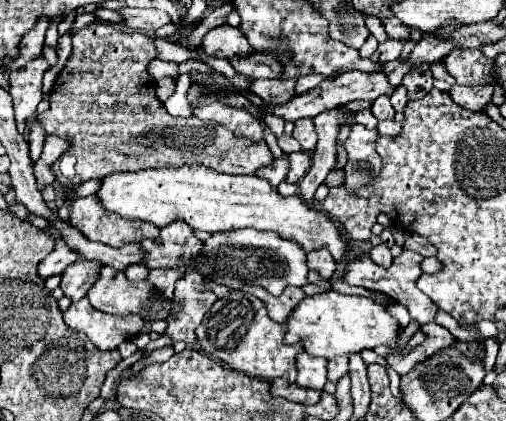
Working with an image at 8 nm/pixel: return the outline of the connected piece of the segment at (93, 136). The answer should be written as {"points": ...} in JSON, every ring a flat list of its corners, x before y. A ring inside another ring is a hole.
{"points":[[94,21,92,25,76,31,72,35,72,55,68,57,64,69,50,91,50,109,38,113,36,121,44,127,46,135,56,135,70,143,70,149,60,155,52,173,56,181,70,189,78,187,88,179,102,179,116,171,140,171,140,169,162,169,162,167,182,167,182,165,206,165,220,173,242,173,254,175,260,167,272,163,272,153,268,145,252,143,234,137,228,129,212,121,200,121,195,116,174,117,154,95,154,79,148,73,148,63,156,57,156,47,152,39,138,31,128,31,116,23]]}

